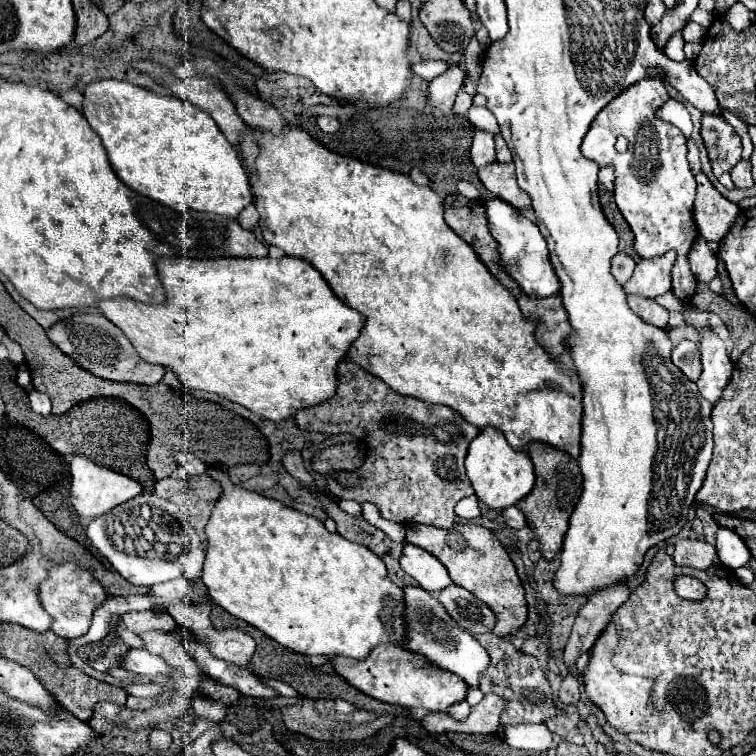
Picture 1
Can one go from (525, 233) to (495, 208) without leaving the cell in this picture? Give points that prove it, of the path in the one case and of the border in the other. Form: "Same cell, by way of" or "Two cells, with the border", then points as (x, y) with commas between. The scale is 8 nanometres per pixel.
Same cell, by way of (523, 228)

